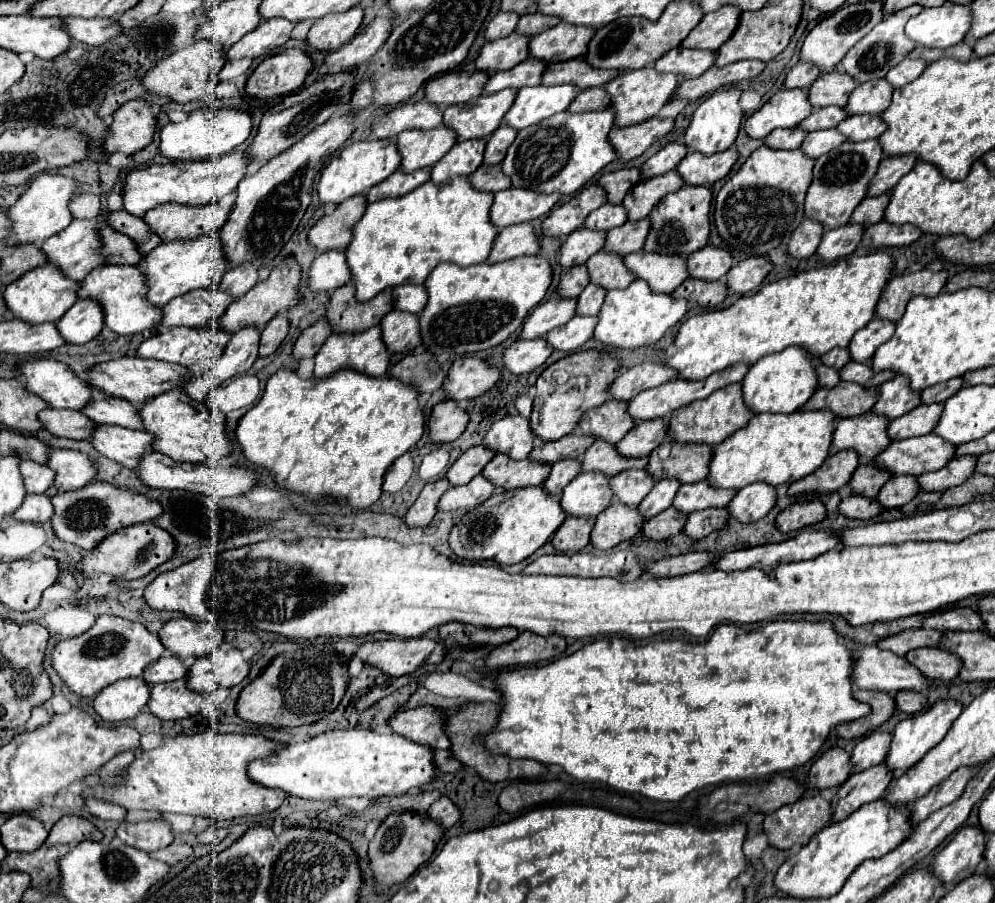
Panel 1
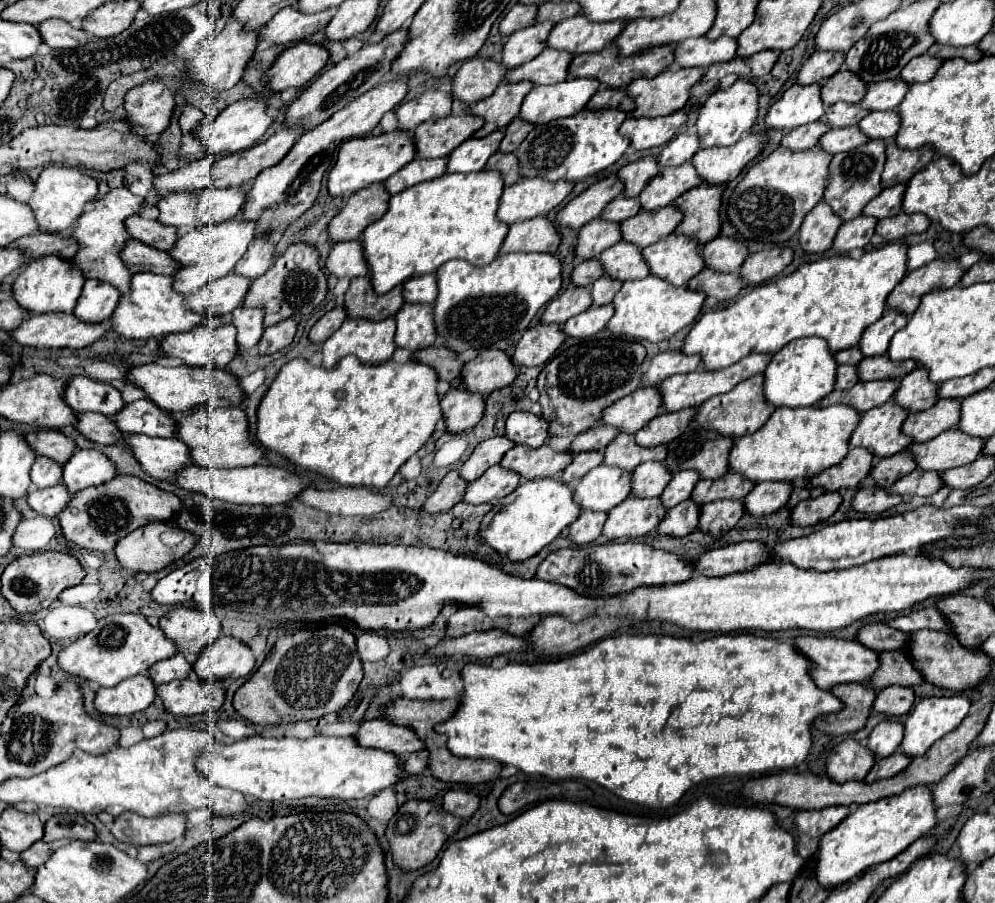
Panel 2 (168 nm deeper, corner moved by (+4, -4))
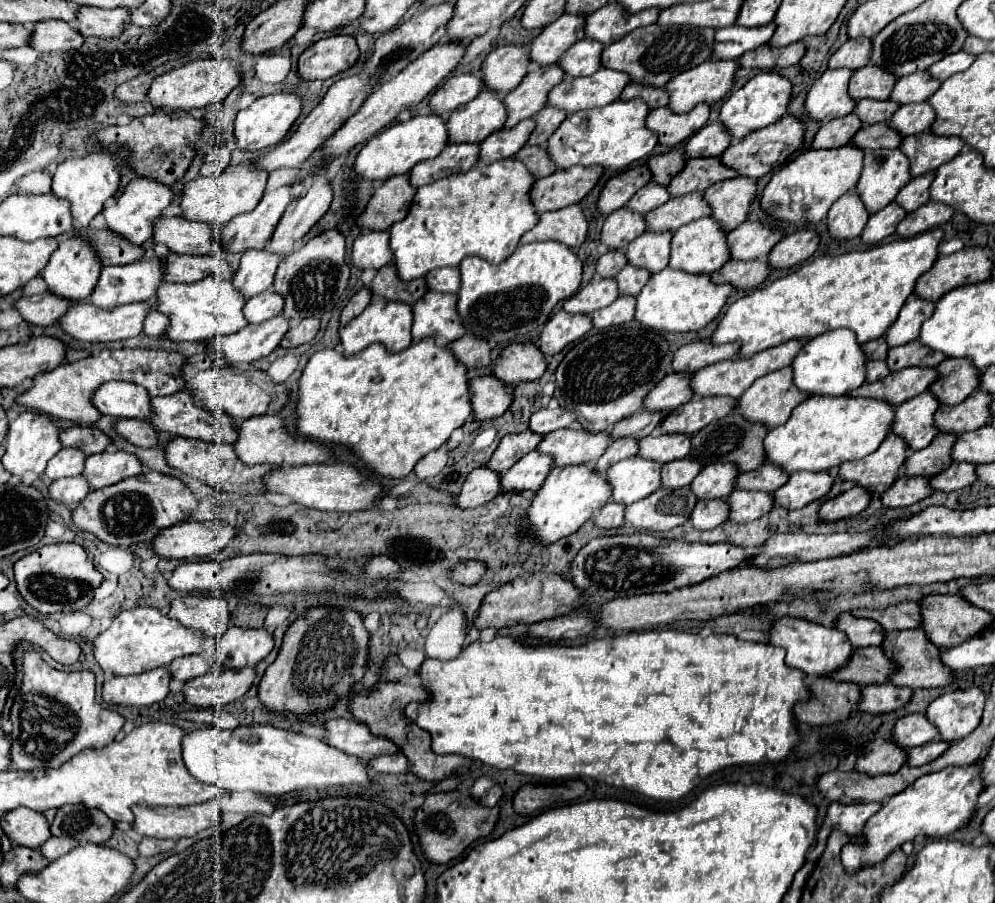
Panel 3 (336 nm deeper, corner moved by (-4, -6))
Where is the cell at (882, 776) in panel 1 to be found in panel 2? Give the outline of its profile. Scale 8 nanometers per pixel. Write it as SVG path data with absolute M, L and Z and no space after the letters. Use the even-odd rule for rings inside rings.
M895 751L895 753L889 755L889 757L877 759L875 767L869 771L869 775L867 775L865 781L867 781L867 783L873 783L873 781L879 781L879 779L893 777L893 775L897 775L899 771L903 771L909 763L911 763L911 759L907 759L907 755L903 755L903 751Z

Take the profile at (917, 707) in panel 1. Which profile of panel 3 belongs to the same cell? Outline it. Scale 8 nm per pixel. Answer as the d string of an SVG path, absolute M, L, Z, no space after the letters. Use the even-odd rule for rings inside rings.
M891 683L885 685L869 685L863 687L863 701L859 703L859 709L867 713L891 713L897 709L903 709L913 691L909 687L897 687Z

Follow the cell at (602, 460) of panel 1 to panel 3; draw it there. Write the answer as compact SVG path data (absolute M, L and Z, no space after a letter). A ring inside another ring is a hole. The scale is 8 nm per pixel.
M649 435L639 441L639 451L637 457L659 461L659 463L669 463L675 459L687 457L691 449L691 437L689 435Z

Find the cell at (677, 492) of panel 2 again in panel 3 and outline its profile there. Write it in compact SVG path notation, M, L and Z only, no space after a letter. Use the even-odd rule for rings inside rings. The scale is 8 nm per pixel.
M711 463L701 469L701 473L691 481L691 491L695 493L697 499L721 499L727 497L733 491L733 481L739 473L735 473L735 465L727 463Z

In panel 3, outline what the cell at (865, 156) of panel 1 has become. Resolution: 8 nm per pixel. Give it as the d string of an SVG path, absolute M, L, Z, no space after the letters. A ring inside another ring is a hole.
M867 149L855 191L873 215L889 205L909 179L907 157L899 149Z

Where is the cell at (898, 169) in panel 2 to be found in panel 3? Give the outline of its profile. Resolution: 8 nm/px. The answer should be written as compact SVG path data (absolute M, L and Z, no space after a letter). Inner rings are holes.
M923 131L919 135L905 137L899 149L907 155L907 159L911 159L911 177L919 177L953 159L963 149L963 141L959 141L959 137L931 137Z

